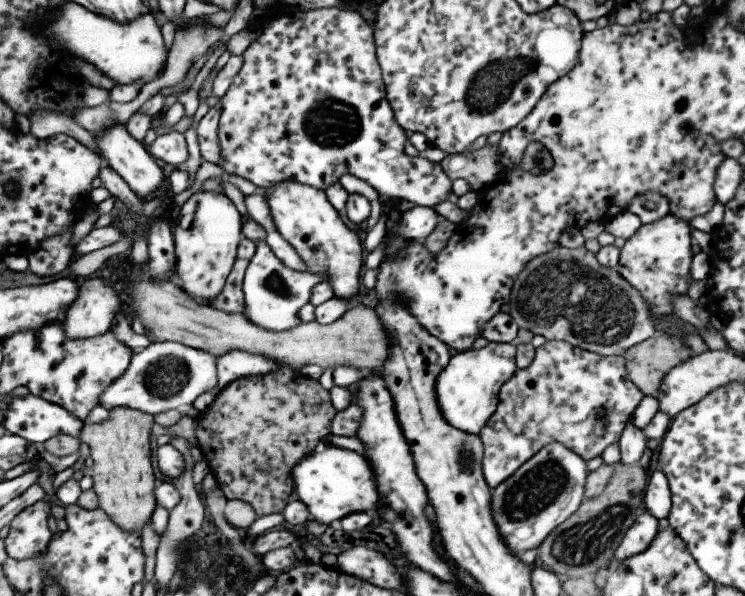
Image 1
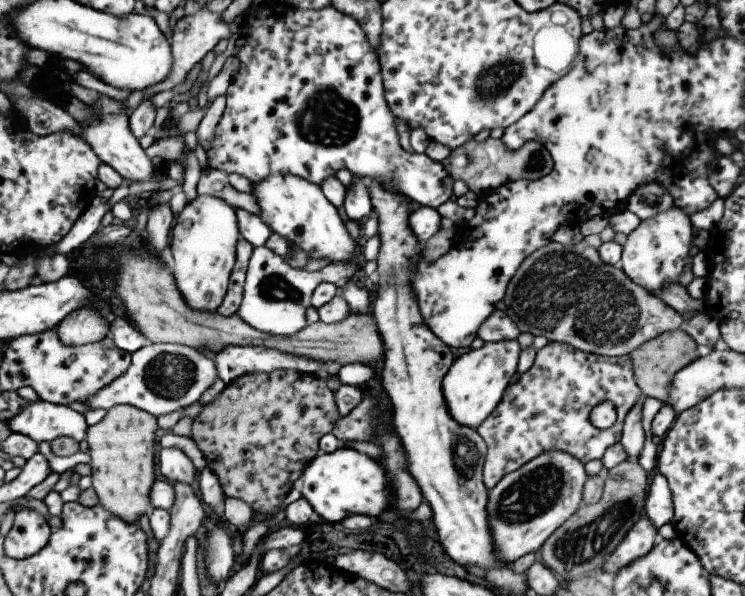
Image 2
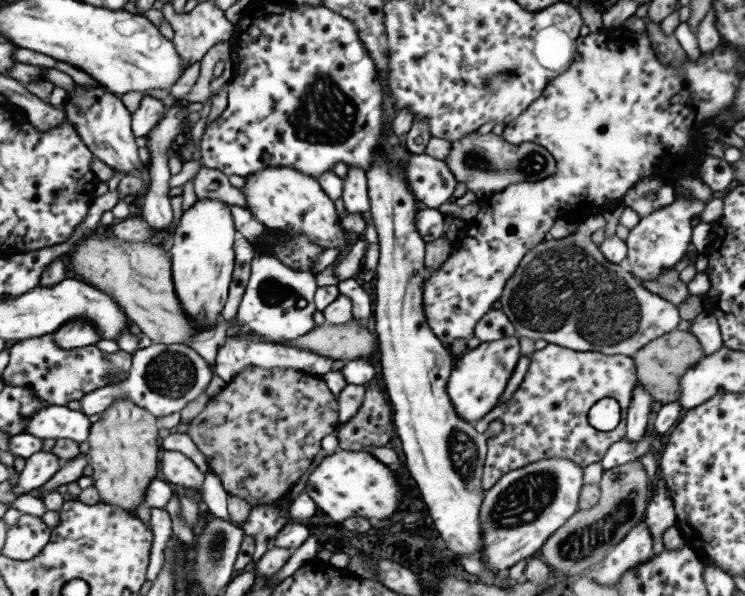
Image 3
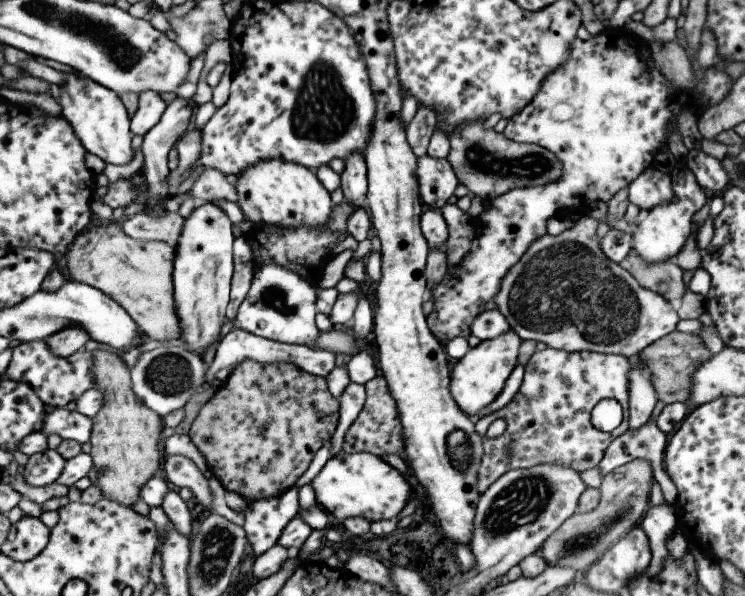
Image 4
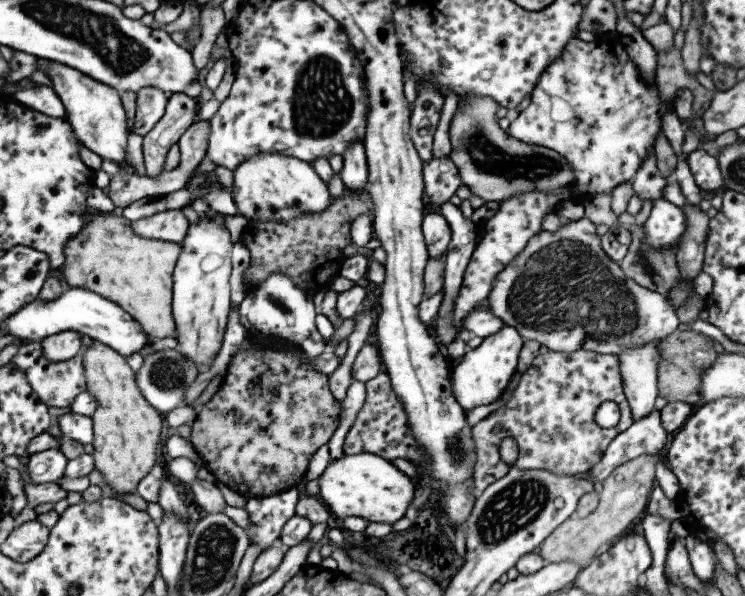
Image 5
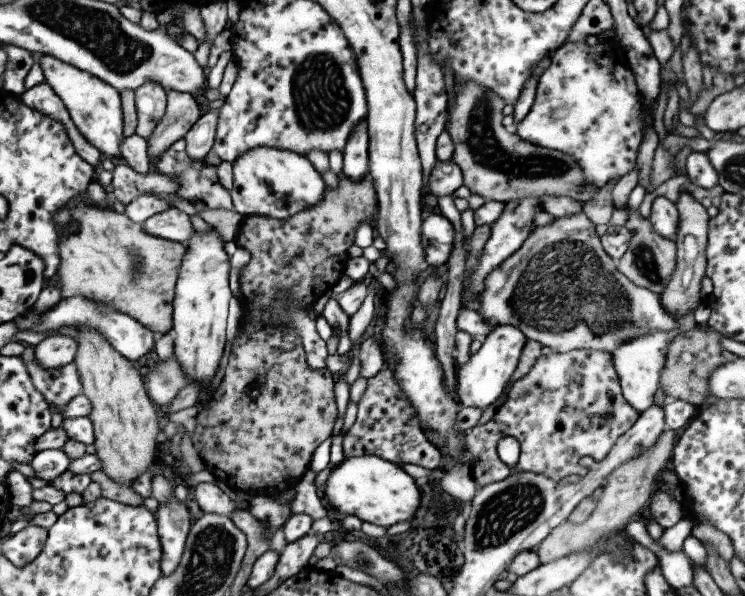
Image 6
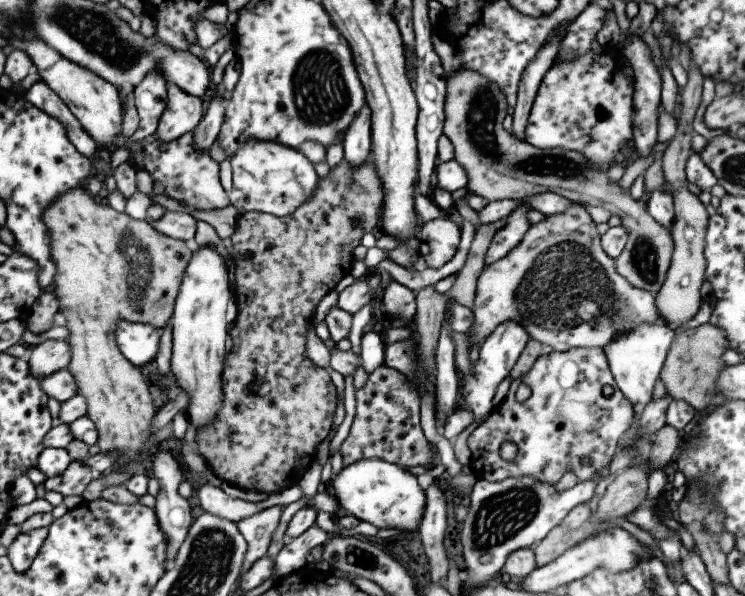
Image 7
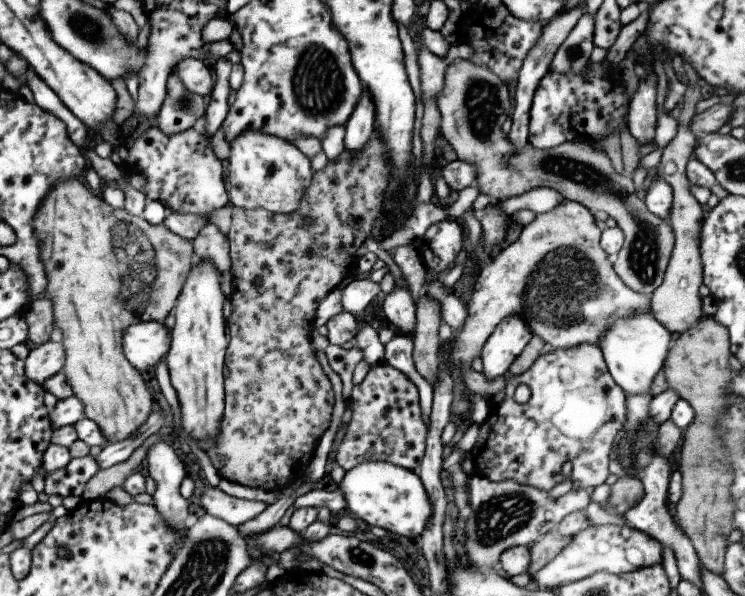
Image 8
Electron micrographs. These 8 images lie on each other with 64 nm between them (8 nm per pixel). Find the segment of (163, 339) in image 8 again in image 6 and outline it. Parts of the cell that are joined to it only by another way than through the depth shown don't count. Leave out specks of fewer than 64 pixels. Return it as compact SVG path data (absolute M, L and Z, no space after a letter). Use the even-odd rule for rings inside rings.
M74 296L68 299L61 299L51 310L37 315L34 308L25 312L21 317L14 319L18 331L31 330L35 332L47 332L57 330L62 326L74 326L75 328L87 325L90 329L101 333L106 341L127 360L135 362L141 360L144 354L147 354L153 348L158 335L151 332L151 329L143 328L136 320L129 318L125 314L113 311L109 306L105 306L91 299Z

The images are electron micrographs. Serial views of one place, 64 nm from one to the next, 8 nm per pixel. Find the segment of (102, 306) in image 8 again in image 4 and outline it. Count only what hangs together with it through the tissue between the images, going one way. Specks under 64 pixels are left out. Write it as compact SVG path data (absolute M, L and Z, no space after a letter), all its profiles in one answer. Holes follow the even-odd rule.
M123 218L119 220L92 220L83 231L75 235L68 244L65 252L65 268L69 280L83 283L97 289L111 297L122 309L126 309L127 316L138 325L138 332L143 338L158 340L162 343L178 343L180 330L178 318L174 313L172 291L172 264L174 259L174 245L163 241L138 241L127 236L121 228ZM95 348L90 353L94 357L93 389L102 393L102 405L92 416L88 440L91 445L89 454L92 466L98 476L95 483L101 494L107 494L108 499L131 507L143 483L159 470L157 442L163 428L162 422L153 409L133 394L129 368L120 356L101 348Z

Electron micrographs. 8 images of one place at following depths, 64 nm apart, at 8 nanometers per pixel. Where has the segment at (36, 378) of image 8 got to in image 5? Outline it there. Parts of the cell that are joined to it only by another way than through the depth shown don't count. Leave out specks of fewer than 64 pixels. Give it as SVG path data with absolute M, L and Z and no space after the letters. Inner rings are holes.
M63 331L49 335L39 342L45 360L53 363L63 362L79 354L81 350L80 338L75 331Z

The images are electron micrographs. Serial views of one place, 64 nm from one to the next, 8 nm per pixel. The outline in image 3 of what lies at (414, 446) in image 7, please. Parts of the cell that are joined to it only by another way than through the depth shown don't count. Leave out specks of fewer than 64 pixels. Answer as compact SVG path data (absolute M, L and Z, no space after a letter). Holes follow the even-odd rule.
M367 384L364 387L364 398L356 414L347 422L339 424L339 430L334 432L338 440L337 448L341 450L368 451L373 447L384 447L389 444L395 431L390 402L385 399L384 392L376 384Z

